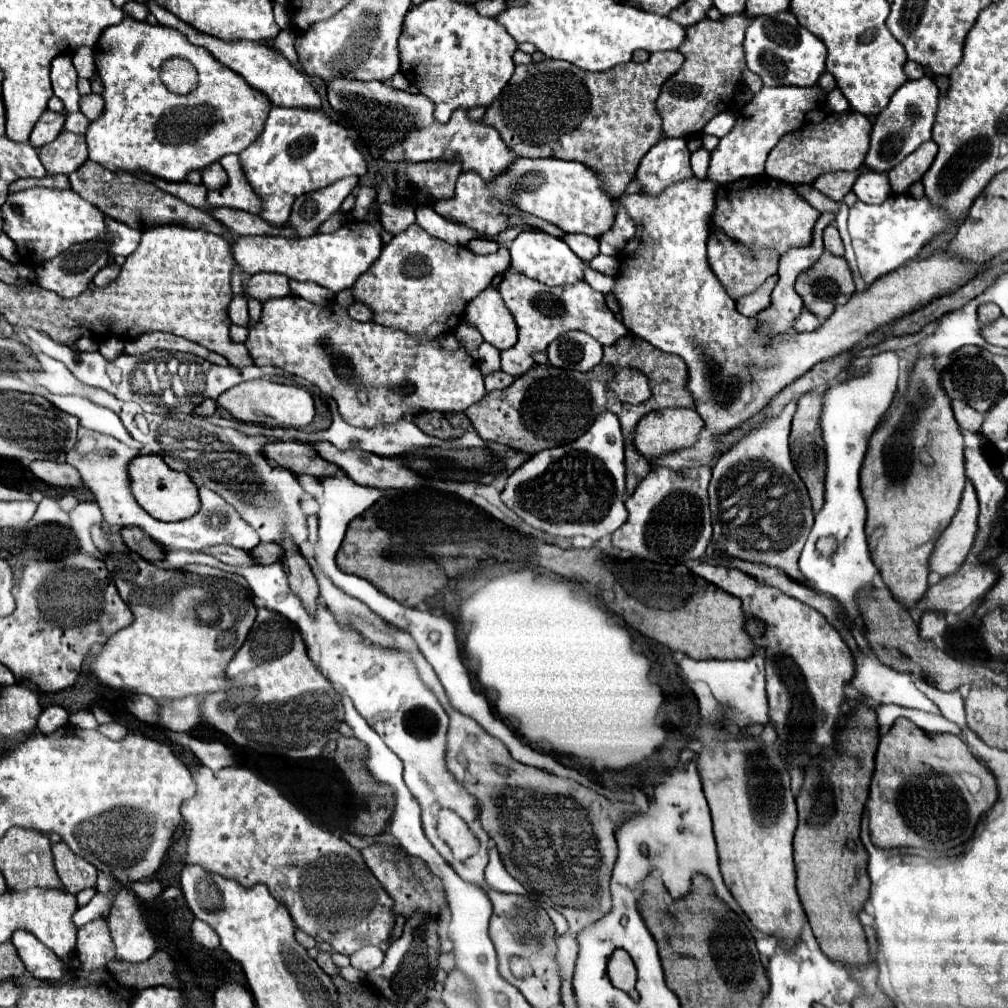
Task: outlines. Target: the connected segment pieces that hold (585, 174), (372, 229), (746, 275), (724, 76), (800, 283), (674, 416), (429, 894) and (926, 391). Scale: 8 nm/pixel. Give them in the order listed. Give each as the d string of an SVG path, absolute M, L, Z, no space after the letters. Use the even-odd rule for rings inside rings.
M515 158L507 172L499 174L495 180L485 182L479 174L475 172L465 172L459 176L457 180L457 198L449 198L449 200L441 200L433 204L433 210L453 222L465 224L467 228L475 230L477 234L481 234L483 238L495 238L497 234L501 234L503 230L507 230L509 226L509 216L501 210L501 204L509 202L513 206L517 206L521 212L539 216L555 226L559 226L565 232L581 232L593 238L599 238L601 234L605 234L613 222L615 222L615 200L601 188L601 178L593 168L587 168L583 162L575 162L575 160L561 160L561 158Z
M375 204L375 212L369 214L363 222L353 222L349 226L341 226L331 234L315 234L311 238L283 238L283 236L239 236L233 242L233 256L243 272L277 272L291 280L299 282L317 282L331 292L341 292L351 288L355 280L379 258L383 242L381 242L381 222L379 222L379 206Z
M713 232L709 236L709 242L707 242L707 260L709 260L709 266L711 266L713 274L723 284L725 292L733 300L737 300L741 296L747 296L747 294L755 292L769 276L773 276L777 272L779 256L777 256L775 250L759 250L759 252L753 254L753 258L745 256L737 242L729 240L723 232Z
M741 12L735 16L721 16L719 20L711 20L711 18L703 18L693 26L685 28L685 40L679 46L679 52L685 56L683 66L679 68L679 72L675 72L661 88L659 100L657 100L657 110L663 118L663 126L665 126L665 134L669 138L679 138L679 136L689 136L689 134L701 134L705 124L721 114L727 112L729 106L733 102L734 96L739 88L743 88L743 78L741 72L745 70L745 50L743 50L743 38L745 38L745 30L751 24L751 18Z
M823 252L813 268L799 274L795 288L803 296L805 308L819 320L827 320L835 306L847 304L855 292L847 260L831 252Z
M667 408L643 416L635 428L635 446L645 458L661 458L669 452L691 448L703 430L703 420L693 408Z
M371 844L361 850L361 856L369 870L383 884L383 888L389 892L389 896L395 900L395 914L403 914L405 918L409 918L415 910L427 912L431 916L439 912L441 904L445 902L443 886L439 884L437 876L431 876L431 870L421 860L415 860L413 856L407 856L401 848L387 844Z
M935 358L915 360L911 378L905 396L891 404L875 428L861 466L861 494L867 502L865 532L871 558L885 584L907 608L915 608L929 586L927 560L937 538L957 512L965 486L963 434L935 370ZM923 452L931 460L921 460ZM875 480L897 482L877 486Z

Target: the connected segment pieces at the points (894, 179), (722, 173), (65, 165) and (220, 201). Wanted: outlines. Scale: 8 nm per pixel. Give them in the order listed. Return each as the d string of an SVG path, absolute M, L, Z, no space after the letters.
M929 140L929 142L923 142L919 146L919 150L909 154L899 166L891 168L887 172L887 176L889 176L889 184L891 184L893 192L905 194L911 184L915 184L923 178L923 174L933 164L935 156L937 156L937 146L933 144L933 140Z
M817 84L809 88L799 88L799 86L767 88L763 86L763 90L755 94L755 98L743 108L741 116L737 118L735 128L727 136L723 136L719 146L711 152L707 180L715 184L727 184L739 178L763 174L767 154L779 142L779 138L783 134L789 134L801 128L801 124L805 122L805 114L815 108L821 108L825 104L825 98L827 94Z
M63 130L53 142L39 148L39 160L49 174L71 174L87 160L85 136Z
M227 154L219 162L229 174L229 184L221 190L209 192L207 202L211 206L231 206L231 208L247 210L251 214L259 214L263 204L261 204L259 196L251 190L251 184L247 182L247 178L243 174L239 156L237 154Z

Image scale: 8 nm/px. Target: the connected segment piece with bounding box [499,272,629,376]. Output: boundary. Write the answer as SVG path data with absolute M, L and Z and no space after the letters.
M505 272L503 280L499 284L499 294L513 314L513 320L519 330L519 340L513 348L501 352L501 370L511 376L521 376L537 362L533 360L533 354L545 352L547 346L563 332L569 330L583 330L591 334L597 342L603 346L615 344L619 338L623 338L629 330L623 322L615 318L615 314L609 310L607 300L601 292L595 292L587 282L583 284L565 284L559 288L549 288L545 284L539 284L537 280L531 280L517 272Z

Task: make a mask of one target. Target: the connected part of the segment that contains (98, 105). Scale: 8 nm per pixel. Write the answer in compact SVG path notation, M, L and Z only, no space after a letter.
M99 94L81 96L81 112L83 112L89 120L97 120L99 114L103 112L103 98L101 98Z

